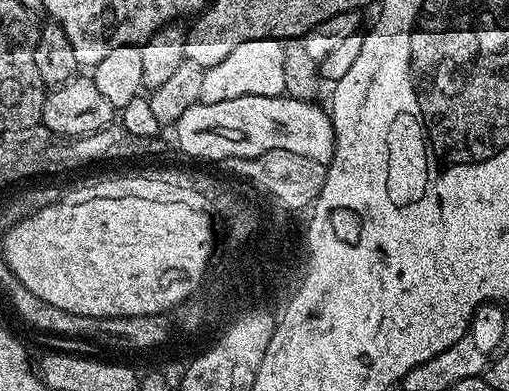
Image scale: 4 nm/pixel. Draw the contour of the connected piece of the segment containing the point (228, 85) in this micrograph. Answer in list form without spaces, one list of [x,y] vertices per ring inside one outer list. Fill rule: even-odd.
[[[270,37],[269,39],[249,39],[249,43],[240,43],[221,63],[203,70],[201,79],[202,103],[225,103],[225,99],[241,99],[245,95],[265,95],[266,97],[284,96],[285,87],[285,53],[283,41]]]

